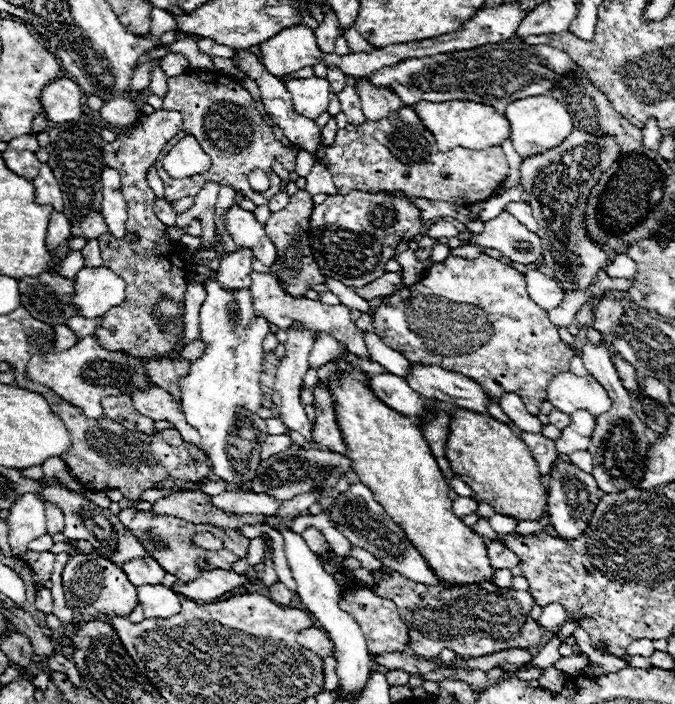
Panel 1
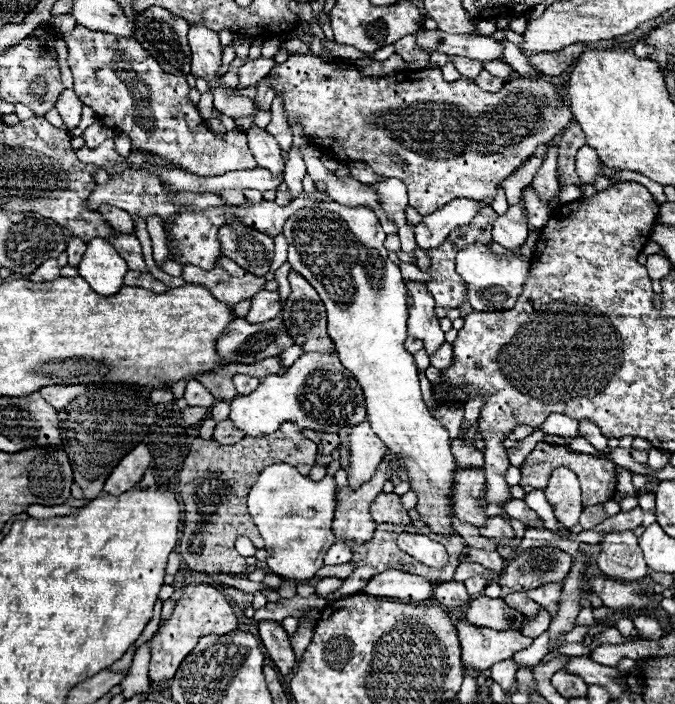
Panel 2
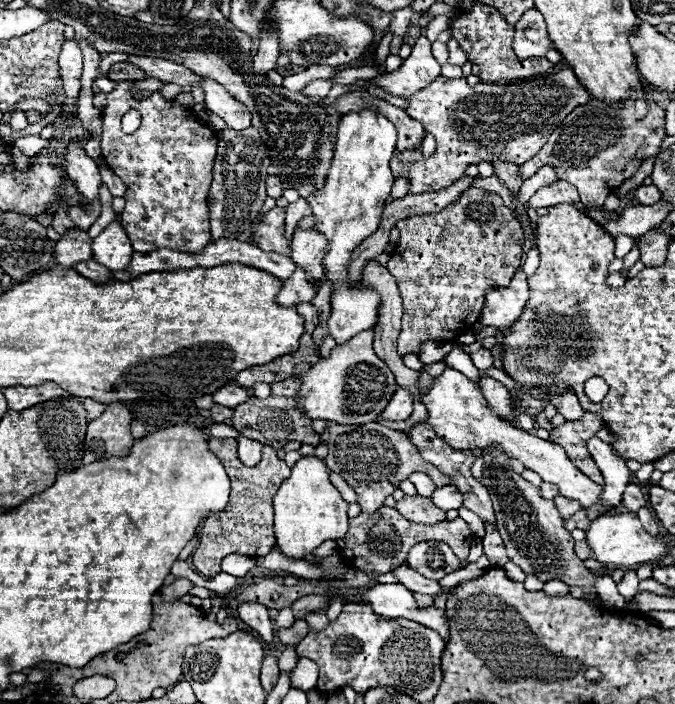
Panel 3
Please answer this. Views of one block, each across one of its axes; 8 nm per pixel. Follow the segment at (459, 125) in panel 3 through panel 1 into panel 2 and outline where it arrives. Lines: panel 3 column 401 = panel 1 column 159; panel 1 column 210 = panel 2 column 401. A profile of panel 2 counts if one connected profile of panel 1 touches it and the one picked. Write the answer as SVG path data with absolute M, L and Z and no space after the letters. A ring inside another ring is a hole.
M292 54L286 62L282 64L276 64L270 72L270 86L274 88L276 96L282 98L282 104L284 104L284 110L286 110L286 118L288 118L288 126L294 126L294 124L300 124L302 126L302 132L318 146L322 146L334 160L342 162L342 164L350 164L350 162L356 162L356 160L362 160L366 162L368 166L374 168L376 174L380 176L386 176L386 178L398 178L402 180L406 186L408 186L408 198L410 198L410 206L414 206L422 216L428 216L436 210L440 210L442 206L446 206L448 202L452 202L454 198L470 198L470 200L482 200L482 202L494 202L494 196L498 194L498 188L502 186L502 182L512 174L516 172L532 154L534 150L542 144L542 142L550 142L570 120L572 120L572 112L568 106L562 106L558 108L560 102L564 102L564 98L558 94L556 86L546 82L546 80L530 80L530 78L512 78L504 84L504 88L500 92L484 92L482 88L476 86L474 80L468 80L468 78L458 78L456 82L446 82L442 80L442 74L438 68L424 68L424 70L406 70L406 72L398 72L394 76L362 76L360 70L354 66L354 64L344 64L340 62L338 64L330 64L330 62L324 62L320 56L316 54ZM392 154L394 156L400 156L404 160L406 166L398 166L394 160L392 160Z

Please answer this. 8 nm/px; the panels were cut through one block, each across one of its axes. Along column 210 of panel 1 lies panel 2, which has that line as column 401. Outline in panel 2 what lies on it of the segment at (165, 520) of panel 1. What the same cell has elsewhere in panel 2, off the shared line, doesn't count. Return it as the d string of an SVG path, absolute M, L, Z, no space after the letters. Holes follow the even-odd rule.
M378 524L378 526L376 526L376 532L374 532L374 536L372 536L372 540L370 540L370 542L366 542L366 544L346 542L346 544L348 544L348 546L352 548L352 552L354 552L352 562L356 564L356 570L354 570L354 574L352 574L350 578L346 578L346 580L344 580L344 584L342 584L342 588L340 588L340 590L336 590L336 592L328 594L328 600L346 598L346 594L356 594L358 590L364 590L364 588L366 588L366 582L368 582L370 578L374 578L374 574L380 574L382 570L388 570L388 568L406 570L408 574L418 574L418 576L424 576L424 578L428 578L430 582L452 580L452 574L454 574L454 570L456 570L456 566L458 566L458 556L460 556L460 552L462 552L462 548L466 546L464 538L462 538L462 536L458 536L458 534L454 534L452 538L442 538L442 536L434 536L434 534L430 532L430 528L428 528L428 526L424 526L424 528L416 528L416 526L412 526L412 524ZM402 532L418 532L418 534L424 534L424 536L436 538L440 544L450 544L450 562L446 562L446 566L444 566L442 570L434 570L434 568L428 568L428 566L424 566L424 564L416 562L412 556L404 554L404 552L396 546L396 538L398 538L398 534L402 534Z

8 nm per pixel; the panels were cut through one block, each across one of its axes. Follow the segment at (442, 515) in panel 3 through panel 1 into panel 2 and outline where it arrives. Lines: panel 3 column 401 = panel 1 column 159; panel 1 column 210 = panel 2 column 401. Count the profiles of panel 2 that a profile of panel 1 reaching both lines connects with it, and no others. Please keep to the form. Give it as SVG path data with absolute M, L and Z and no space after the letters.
M392 492L378 494L370 506L370 514L376 524L410 524L410 516L402 508L400 496Z

